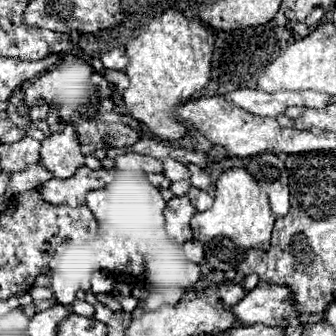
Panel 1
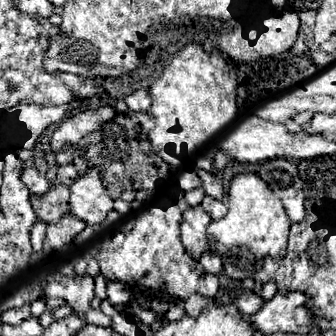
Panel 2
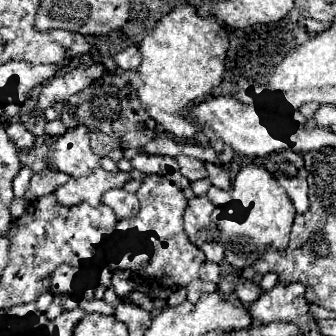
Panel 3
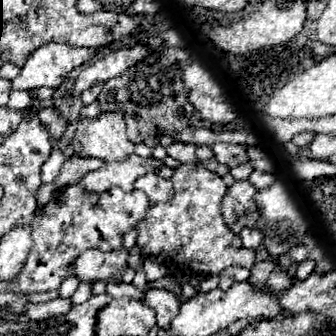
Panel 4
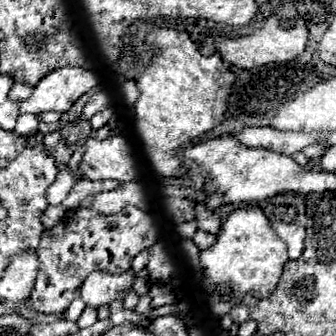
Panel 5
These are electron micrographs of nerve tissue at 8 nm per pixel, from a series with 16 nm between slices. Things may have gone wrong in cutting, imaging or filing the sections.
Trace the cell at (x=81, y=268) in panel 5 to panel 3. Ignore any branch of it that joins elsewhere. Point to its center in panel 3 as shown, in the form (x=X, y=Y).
(x=49, y=235)

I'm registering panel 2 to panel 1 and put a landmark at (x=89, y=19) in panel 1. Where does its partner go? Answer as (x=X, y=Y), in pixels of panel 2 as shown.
(x=113, y=64)

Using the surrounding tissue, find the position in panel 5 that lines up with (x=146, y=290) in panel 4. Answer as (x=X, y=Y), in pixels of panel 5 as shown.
(x=150, y=317)

